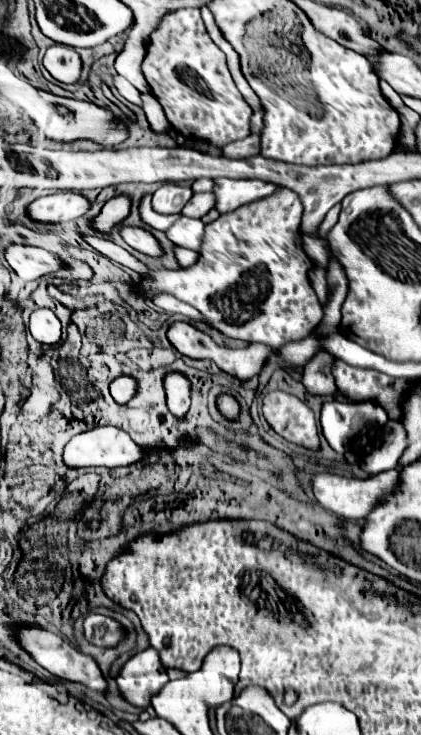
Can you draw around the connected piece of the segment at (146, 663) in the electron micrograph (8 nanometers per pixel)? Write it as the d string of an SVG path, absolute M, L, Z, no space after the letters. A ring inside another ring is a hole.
M153 648L129 658L115 678L123 700L137 708L147 708L151 698L167 684L167 680L167 672L159 664L159 654Z

